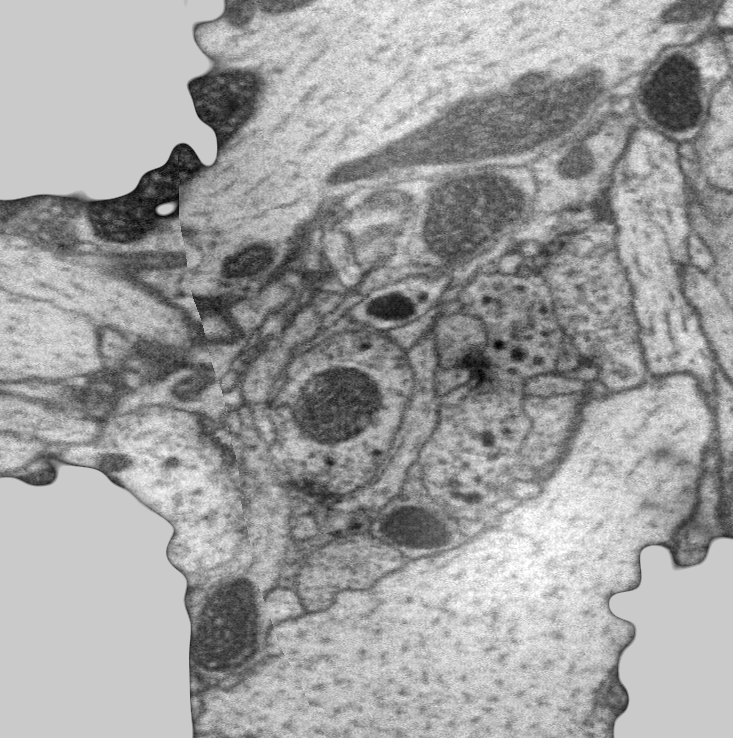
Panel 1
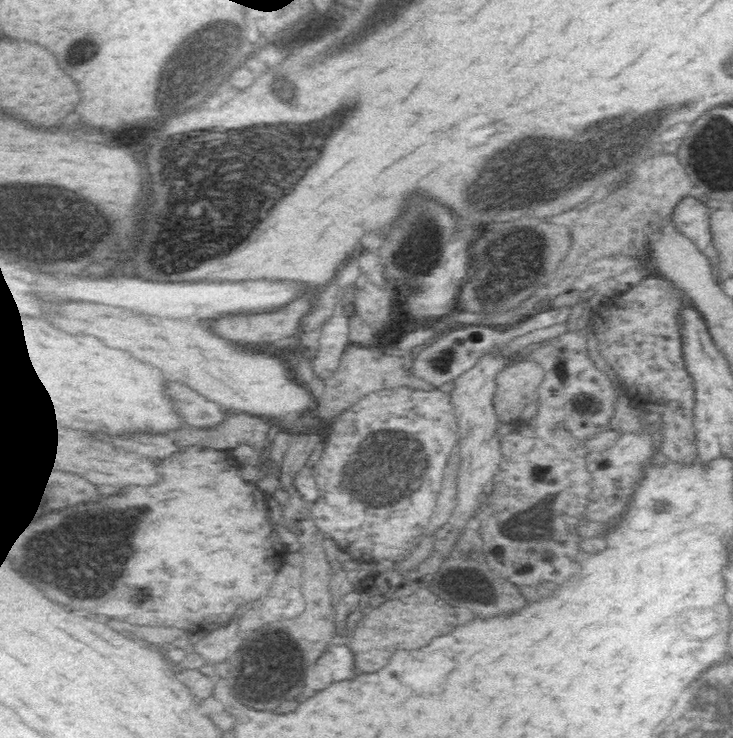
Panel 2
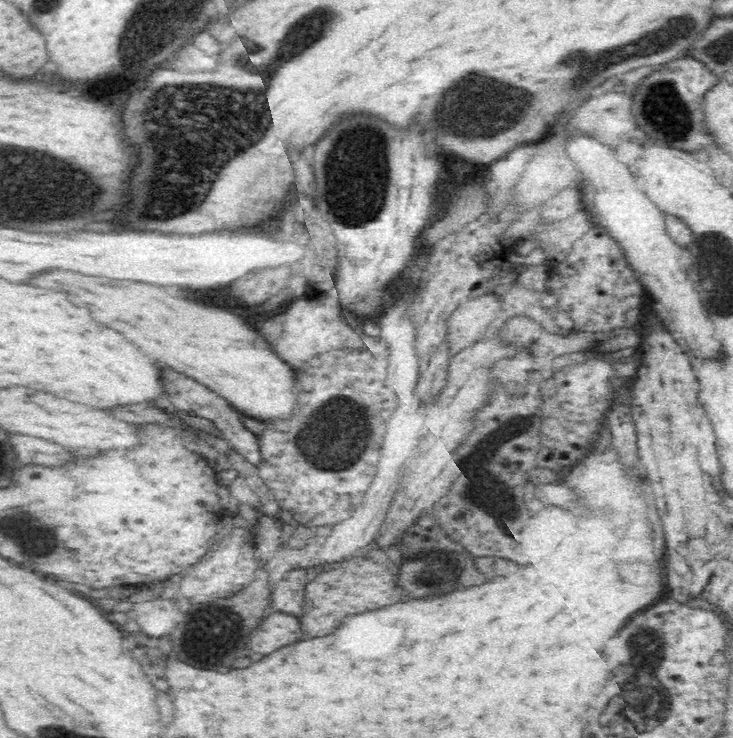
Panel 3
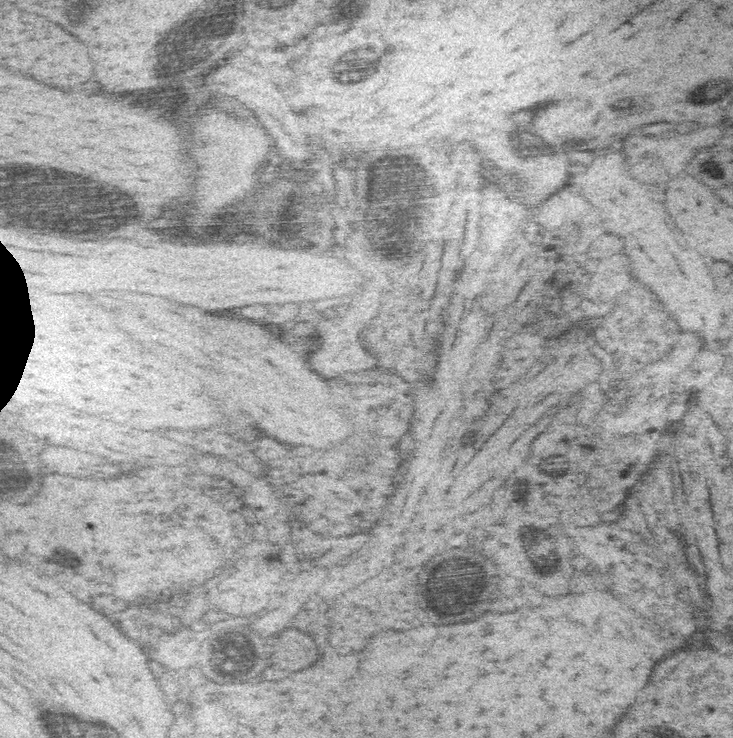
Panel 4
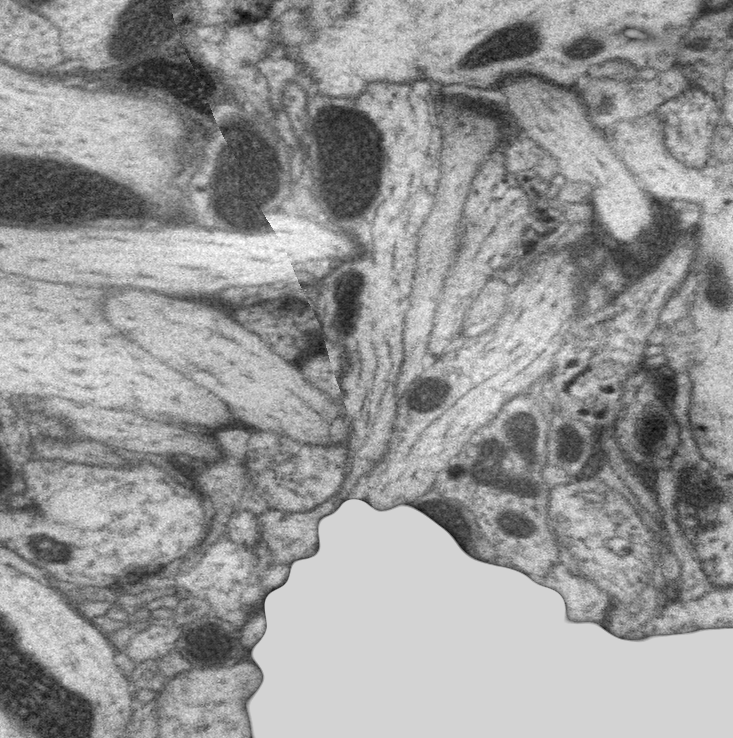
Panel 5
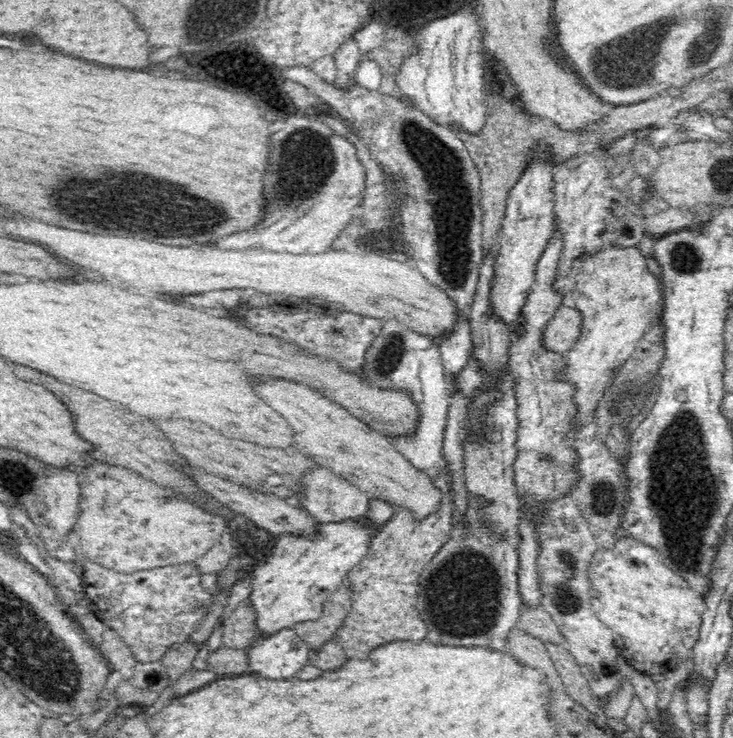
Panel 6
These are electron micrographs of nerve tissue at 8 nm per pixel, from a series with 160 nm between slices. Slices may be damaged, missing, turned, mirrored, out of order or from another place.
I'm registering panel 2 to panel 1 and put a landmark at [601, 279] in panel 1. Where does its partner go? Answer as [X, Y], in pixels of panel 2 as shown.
[652, 334]

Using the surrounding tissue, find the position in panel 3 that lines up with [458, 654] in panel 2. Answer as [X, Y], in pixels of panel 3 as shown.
[410, 619]

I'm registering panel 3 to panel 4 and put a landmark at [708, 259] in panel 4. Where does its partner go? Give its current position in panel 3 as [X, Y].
[661, 209]

